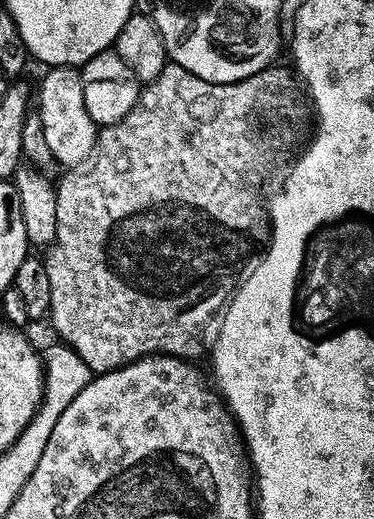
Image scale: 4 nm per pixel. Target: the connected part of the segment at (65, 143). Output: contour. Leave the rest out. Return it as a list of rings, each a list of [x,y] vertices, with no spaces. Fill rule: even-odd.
[[[49,67],[45,75],[45,100],[39,114],[43,125],[43,137],[62,168],[88,164],[99,146],[99,124],[87,113],[87,101],[83,101],[83,81],[76,67]]]

